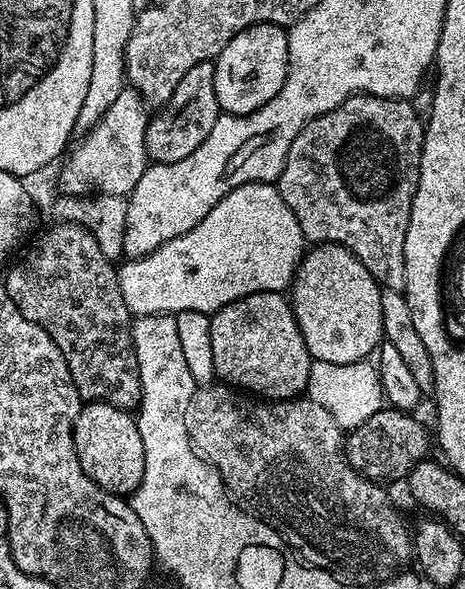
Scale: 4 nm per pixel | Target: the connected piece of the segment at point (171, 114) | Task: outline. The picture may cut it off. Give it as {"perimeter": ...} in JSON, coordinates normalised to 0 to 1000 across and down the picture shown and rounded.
{"perimeter":[[[449,104],[417,110],[391,138],[383,138],[383,151],[374,151],[366,171],[342,183],[320,200],[314,219],[314,260],[327,277],[372,277],[391,273],[391,267],[409,267],[443,231],[452,219],[460,219],[460,205],[477,194],[469,178],[469,165],[460,158],[462,105]]]}

